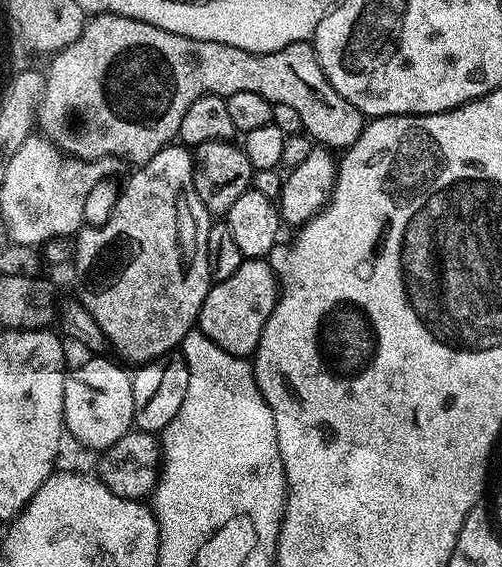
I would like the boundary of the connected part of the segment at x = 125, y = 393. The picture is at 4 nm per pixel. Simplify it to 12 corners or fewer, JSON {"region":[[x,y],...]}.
{"region":[[88,357],[64,376],[64,426],[93,453],[133,430],[132,375]]}

